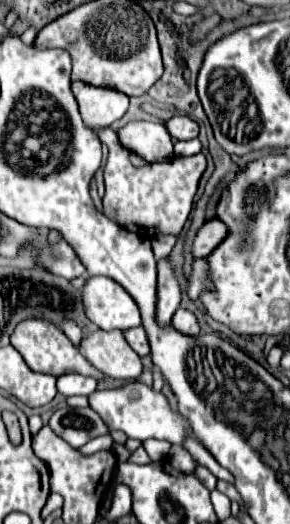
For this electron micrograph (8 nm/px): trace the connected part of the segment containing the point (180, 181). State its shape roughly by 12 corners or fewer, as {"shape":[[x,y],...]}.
{"shape":[[110,126],[104,214],[142,238],[180,236],[204,154],[132,166]]}

